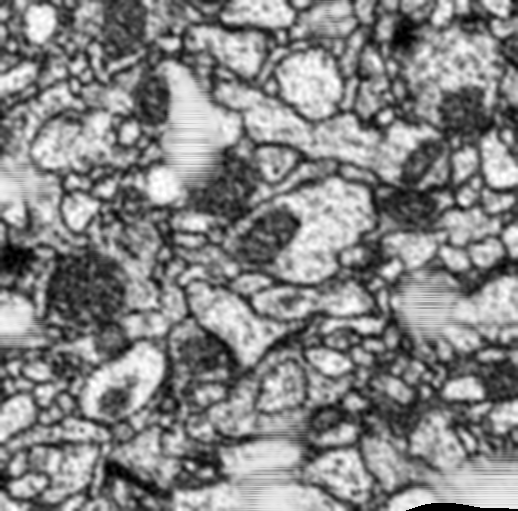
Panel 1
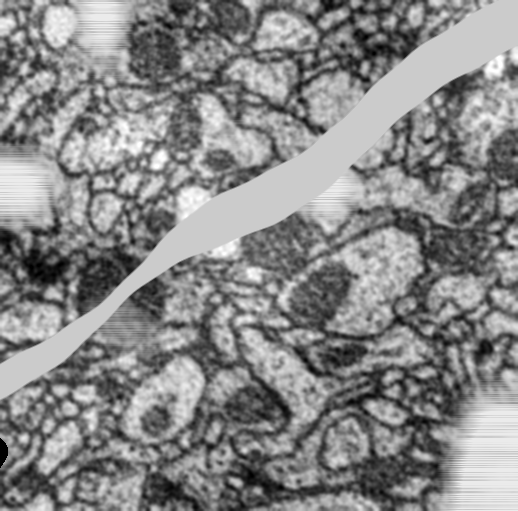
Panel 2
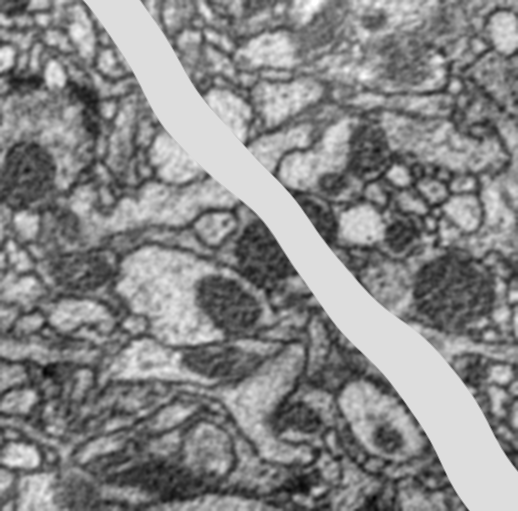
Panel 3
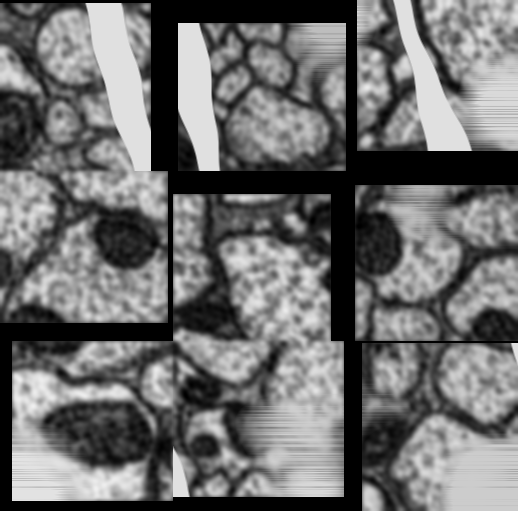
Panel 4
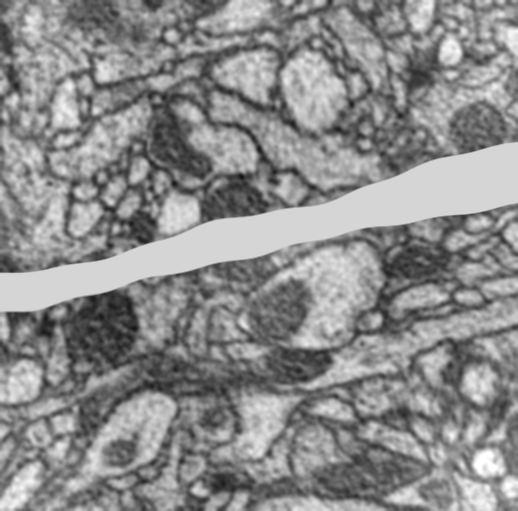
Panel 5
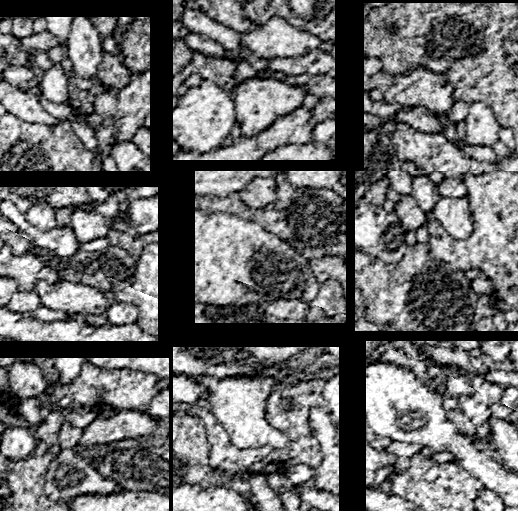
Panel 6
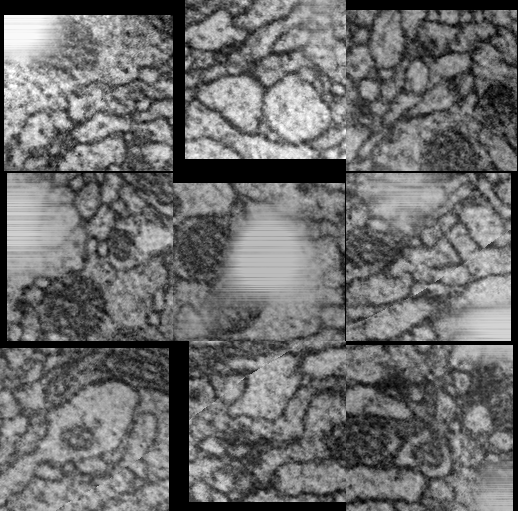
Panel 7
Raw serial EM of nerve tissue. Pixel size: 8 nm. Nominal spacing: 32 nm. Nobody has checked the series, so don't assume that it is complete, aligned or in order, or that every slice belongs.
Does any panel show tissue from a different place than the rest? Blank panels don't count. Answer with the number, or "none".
4

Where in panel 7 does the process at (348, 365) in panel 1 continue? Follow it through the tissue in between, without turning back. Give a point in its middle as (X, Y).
(330, 362)

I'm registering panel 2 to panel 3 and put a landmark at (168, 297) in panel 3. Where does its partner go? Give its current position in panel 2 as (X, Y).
(373, 282)

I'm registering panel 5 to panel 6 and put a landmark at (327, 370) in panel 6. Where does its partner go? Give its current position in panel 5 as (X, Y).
(173, 386)

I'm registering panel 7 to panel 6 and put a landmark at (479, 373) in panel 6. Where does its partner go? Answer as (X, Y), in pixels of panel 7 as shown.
(35, 378)

